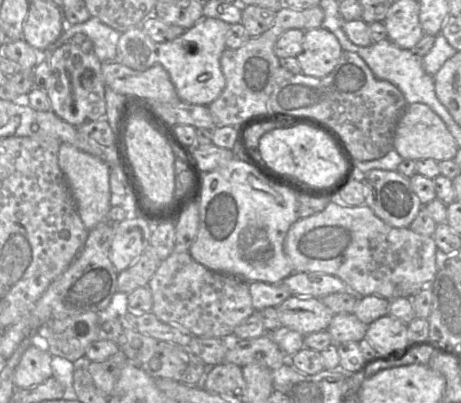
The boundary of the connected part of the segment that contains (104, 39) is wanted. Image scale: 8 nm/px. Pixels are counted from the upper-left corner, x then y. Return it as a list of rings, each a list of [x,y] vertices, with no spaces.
[[[92,16],[83,23],[66,25],[59,38],[42,52],[43,57],[48,59],[51,52],[69,42],[77,33],[83,33],[90,38],[93,43],[93,52],[101,62],[115,61],[121,33]]]

